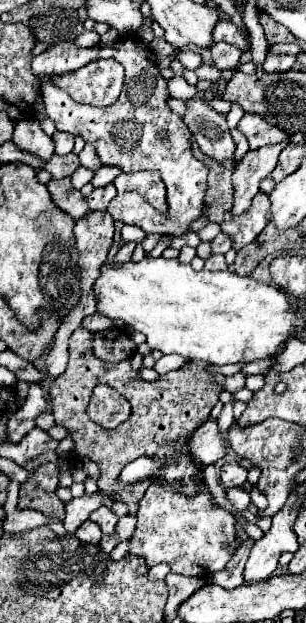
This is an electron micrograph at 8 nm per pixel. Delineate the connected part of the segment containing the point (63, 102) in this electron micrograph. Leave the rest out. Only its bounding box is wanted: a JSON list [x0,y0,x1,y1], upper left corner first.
[33,37,207,235]

